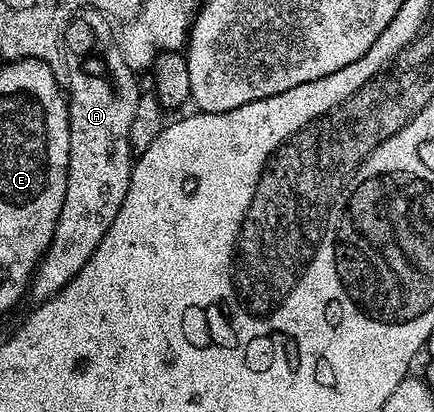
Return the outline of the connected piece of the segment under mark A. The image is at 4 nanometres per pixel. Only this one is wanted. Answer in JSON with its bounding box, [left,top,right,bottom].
[30,45,142,302]

